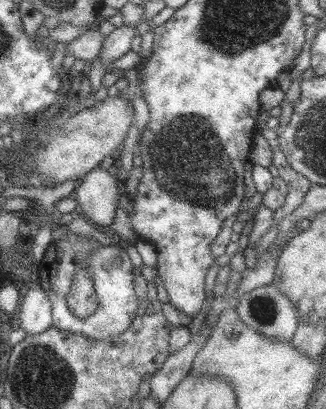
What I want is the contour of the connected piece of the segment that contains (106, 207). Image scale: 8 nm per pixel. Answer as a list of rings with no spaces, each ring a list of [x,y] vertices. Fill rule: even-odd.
[[[93,168],[80,178],[81,183],[73,190],[71,197],[81,208],[82,216],[89,223],[109,226],[113,222],[119,197],[115,176],[106,168]]]

